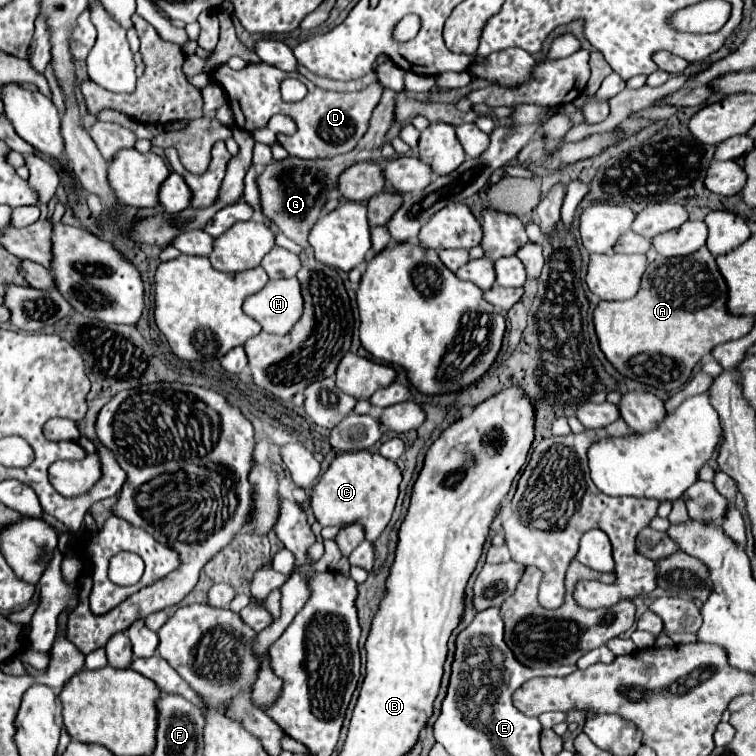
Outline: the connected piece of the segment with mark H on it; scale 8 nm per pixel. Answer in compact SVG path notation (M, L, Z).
M296 277L268 281L264 289L244 301L244 313L254 317L266 333L286 335L302 315L302 295Z

